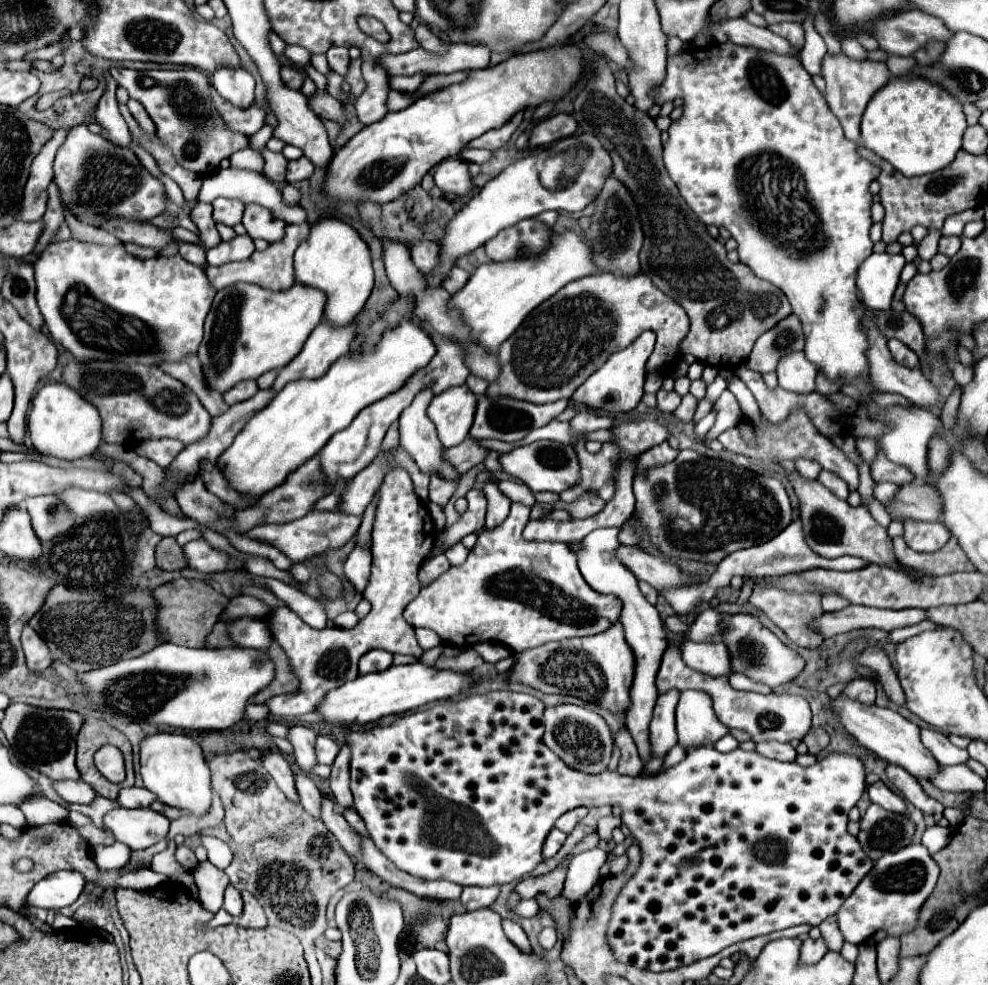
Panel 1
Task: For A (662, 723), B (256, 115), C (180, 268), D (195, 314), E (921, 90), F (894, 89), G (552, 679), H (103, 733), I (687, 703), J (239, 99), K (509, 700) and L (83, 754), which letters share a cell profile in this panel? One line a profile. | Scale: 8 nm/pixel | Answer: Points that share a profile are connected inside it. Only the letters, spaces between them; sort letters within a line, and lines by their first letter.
A
B
C D
E F
G
H L
I
J
K

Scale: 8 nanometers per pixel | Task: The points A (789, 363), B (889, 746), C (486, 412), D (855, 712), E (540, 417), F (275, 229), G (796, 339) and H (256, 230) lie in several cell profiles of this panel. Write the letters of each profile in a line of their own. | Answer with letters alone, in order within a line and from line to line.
A
B D
C E
F H
G

